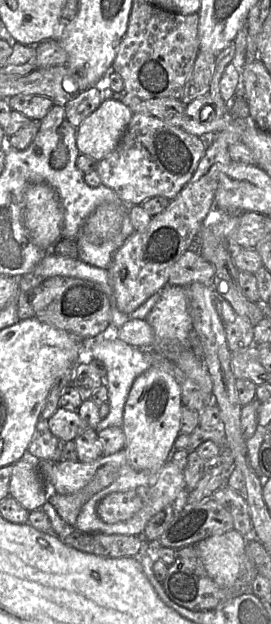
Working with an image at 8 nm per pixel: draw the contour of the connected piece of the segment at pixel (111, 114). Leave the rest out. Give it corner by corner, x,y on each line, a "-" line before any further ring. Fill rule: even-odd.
104,100
77,128
79,152
95,161
106,158
118,145
133,117
120,100

